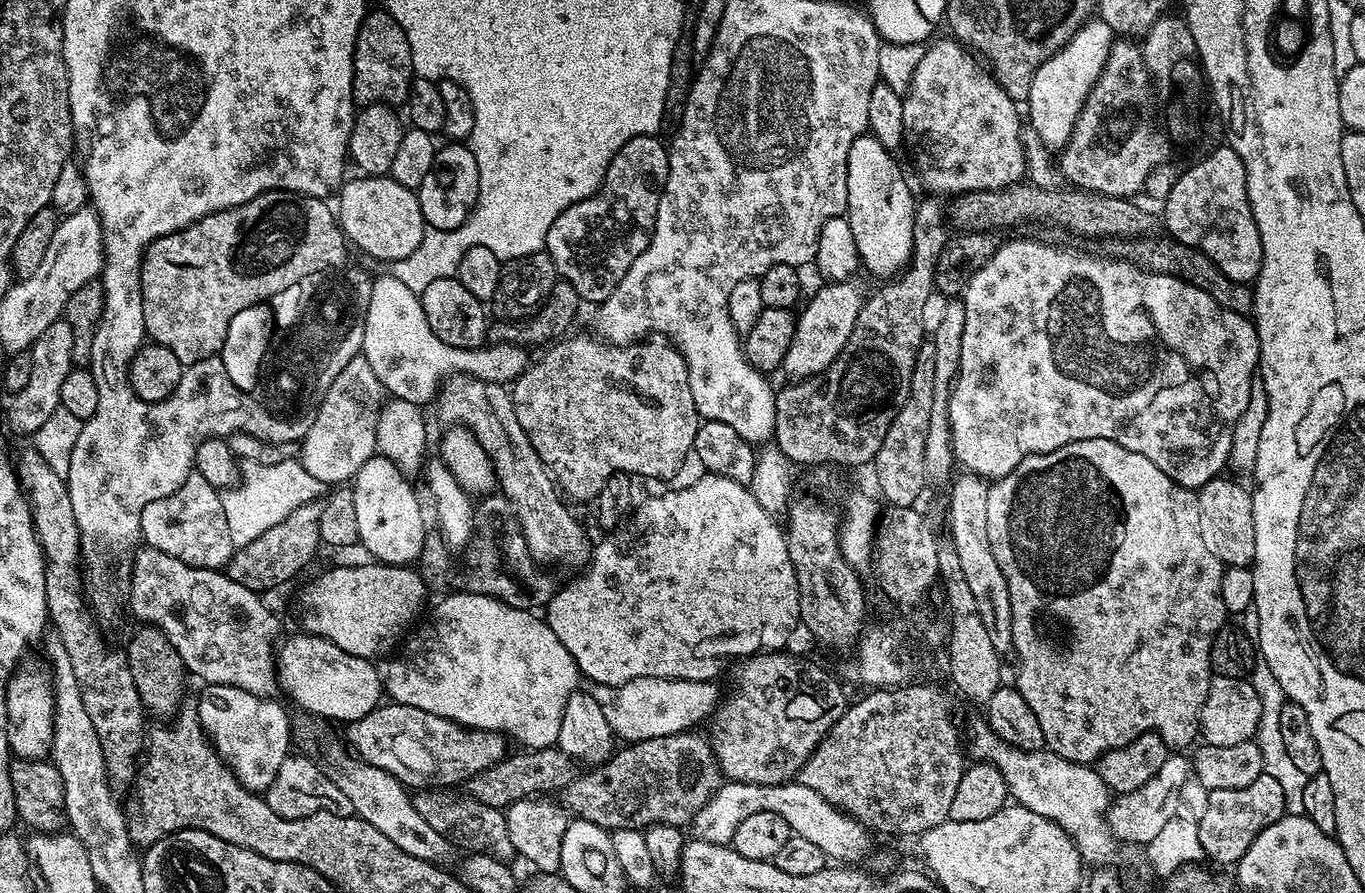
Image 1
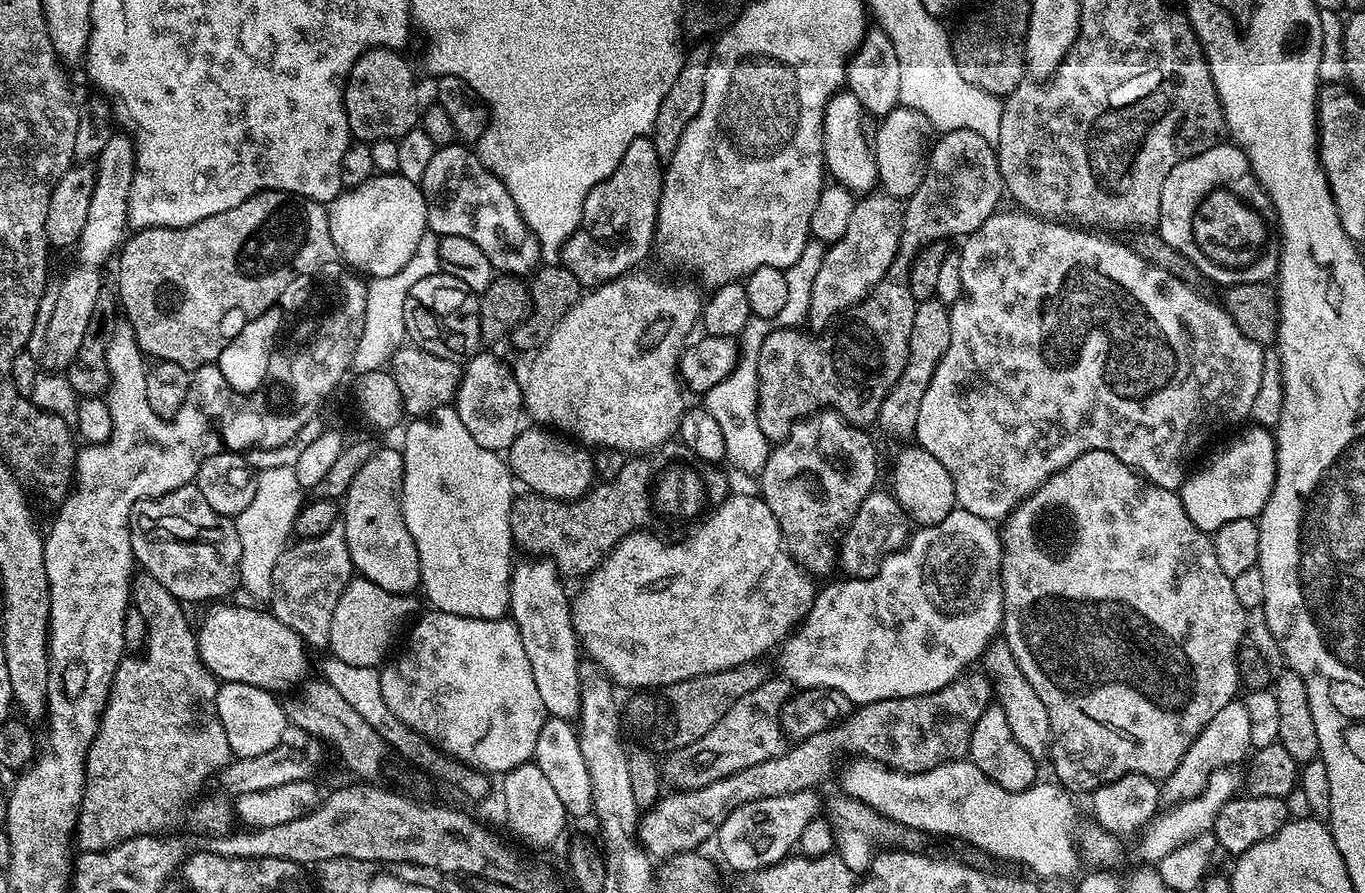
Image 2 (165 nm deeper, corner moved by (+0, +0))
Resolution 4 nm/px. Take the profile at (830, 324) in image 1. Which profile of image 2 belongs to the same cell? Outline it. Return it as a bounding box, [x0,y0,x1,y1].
[807,194,902,329]

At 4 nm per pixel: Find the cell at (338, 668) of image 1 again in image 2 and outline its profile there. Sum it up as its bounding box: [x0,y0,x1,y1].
[195,602,309,694]

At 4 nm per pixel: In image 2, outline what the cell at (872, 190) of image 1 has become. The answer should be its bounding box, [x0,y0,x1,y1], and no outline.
[824,90,878,194]

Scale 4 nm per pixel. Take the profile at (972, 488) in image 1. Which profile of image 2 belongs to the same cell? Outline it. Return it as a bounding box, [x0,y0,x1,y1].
[982,638,1054,764]

